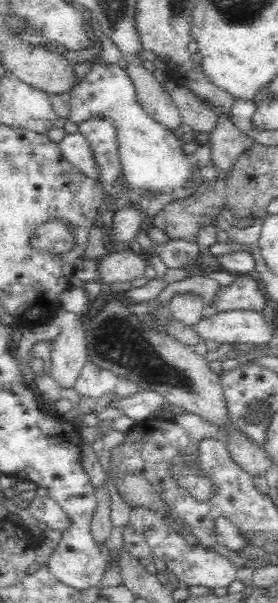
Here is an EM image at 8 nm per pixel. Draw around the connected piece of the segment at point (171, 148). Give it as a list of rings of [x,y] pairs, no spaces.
[[[102,53],[90,60],[90,70],[69,90],[71,112],[69,120],[78,124],[90,118],[109,120],[115,128],[119,146],[122,173],[126,175],[132,190],[149,190],[152,194],[166,194],[184,188],[192,174],[199,175],[198,168],[206,165],[212,156],[212,143],[208,141],[195,156],[186,156],[181,141],[174,137],[166,125],[148,115],[136,94],[136,87],[127,71],[104,62]]]

